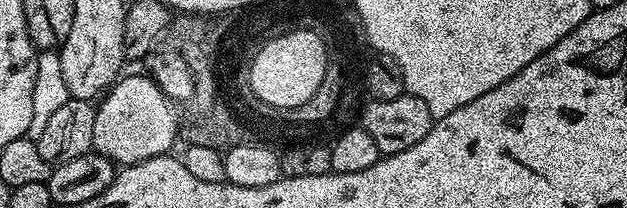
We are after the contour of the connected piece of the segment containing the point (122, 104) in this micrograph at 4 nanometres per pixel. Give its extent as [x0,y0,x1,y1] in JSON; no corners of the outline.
[93,77,179,167]

